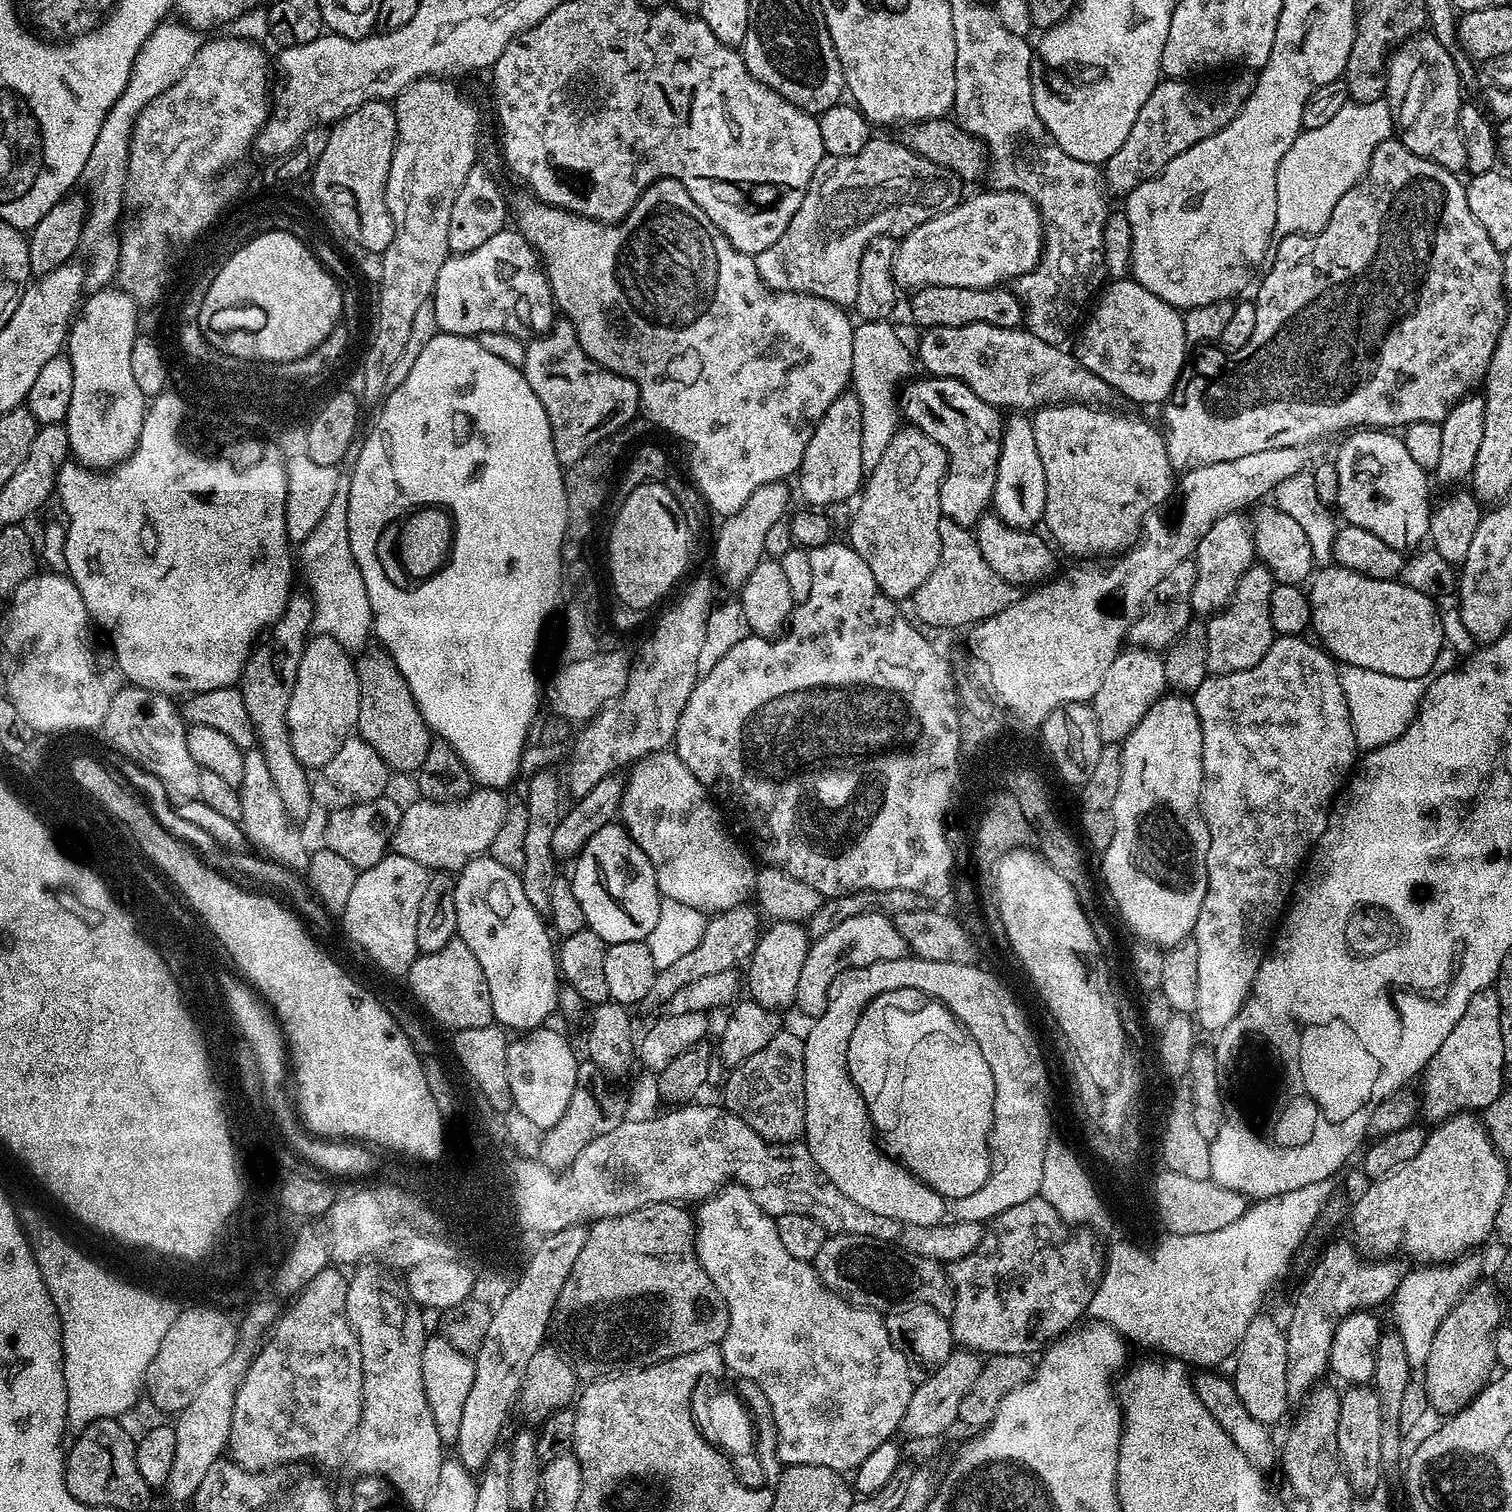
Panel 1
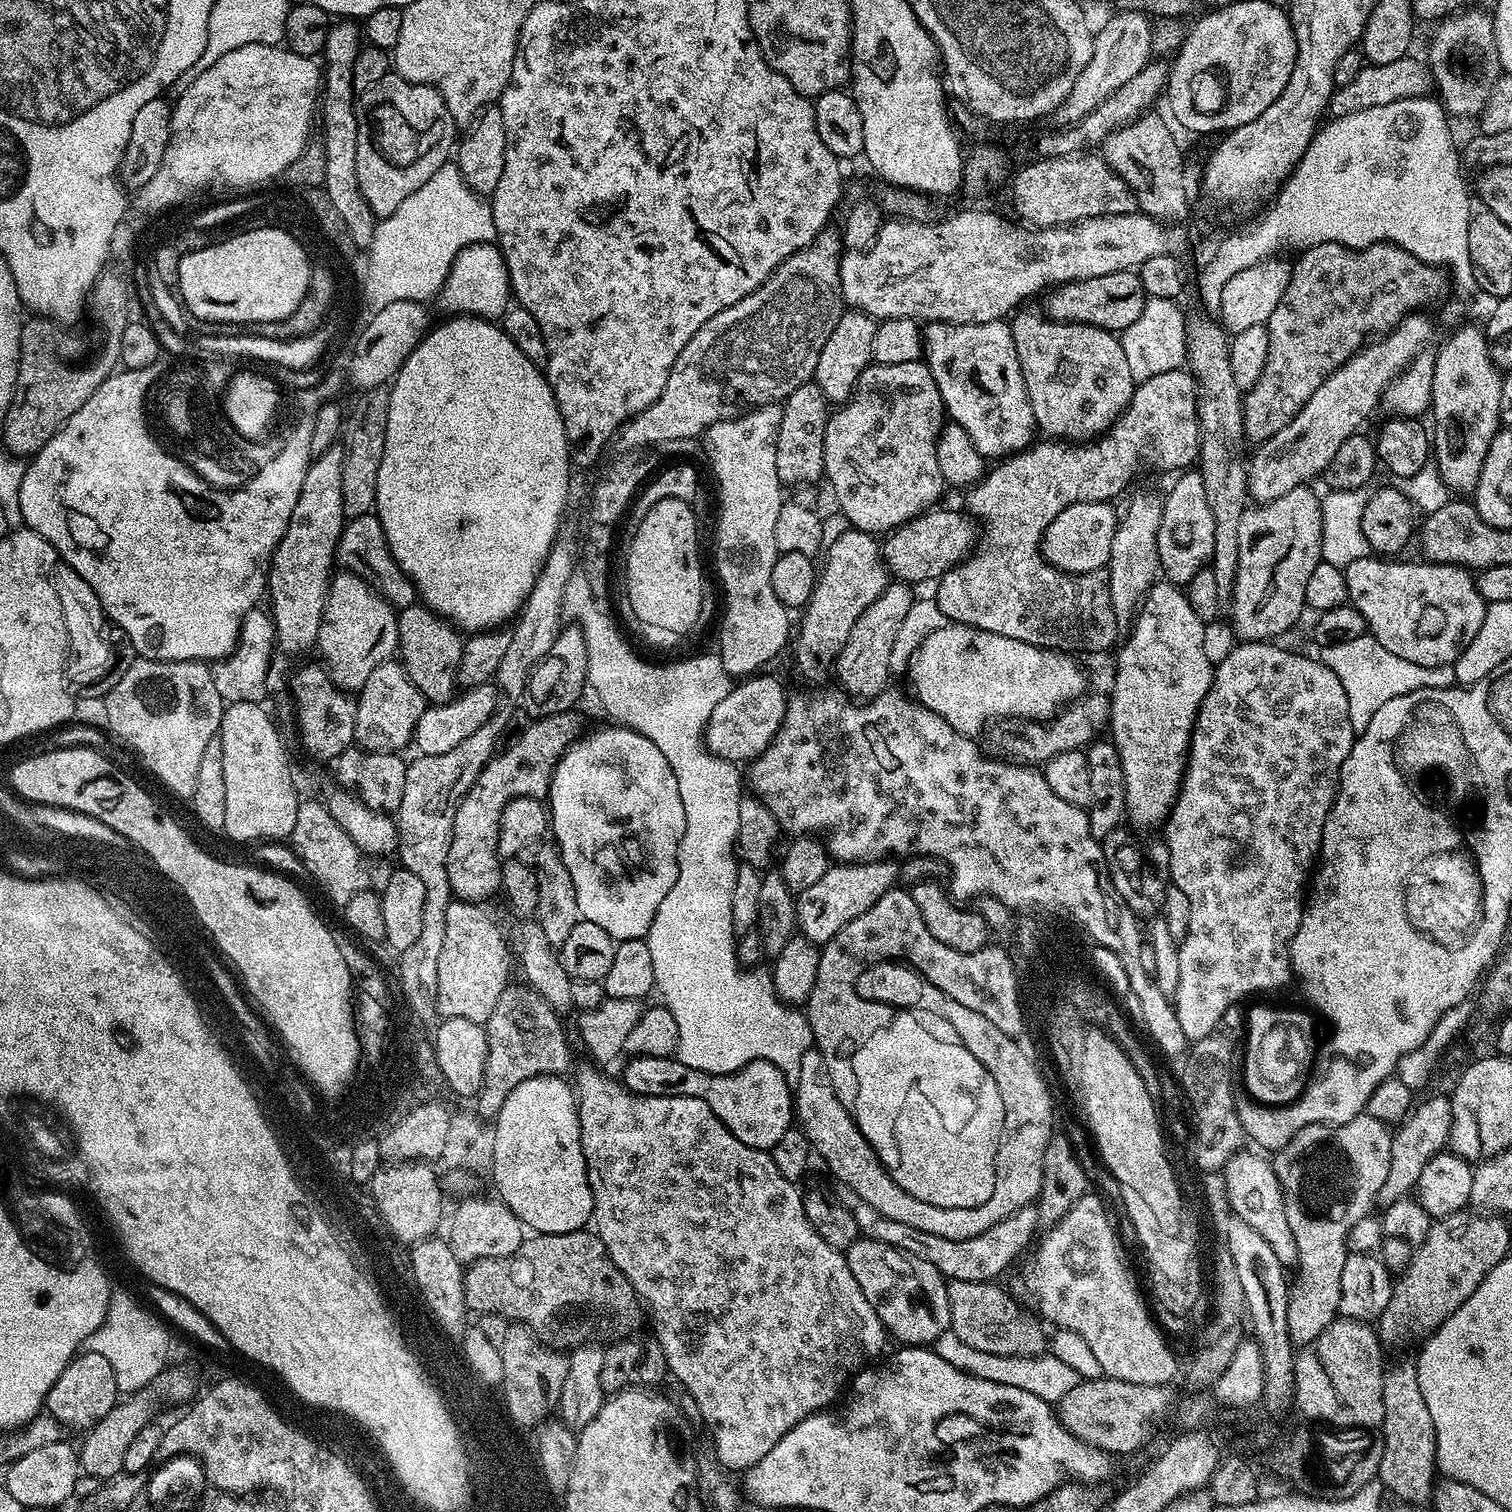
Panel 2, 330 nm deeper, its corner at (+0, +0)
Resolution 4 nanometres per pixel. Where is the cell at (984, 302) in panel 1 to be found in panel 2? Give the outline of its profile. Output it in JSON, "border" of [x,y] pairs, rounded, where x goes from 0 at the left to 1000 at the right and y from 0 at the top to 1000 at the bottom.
{"border":[[[749,179],[729,181],[726,184],[708,185],[706,188],[696,190],[692,196],[692,206],[695,211],[702,212],[703,214],[723,214],[736,221],[742,220],[747,216],[758,199],[753,182]]]}

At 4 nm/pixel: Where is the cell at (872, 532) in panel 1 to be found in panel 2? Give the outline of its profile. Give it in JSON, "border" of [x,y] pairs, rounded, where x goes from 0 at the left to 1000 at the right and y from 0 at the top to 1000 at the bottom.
{"border":[[[588,386],[584,393],[569,407],[567,411],[565,411],[562,422],[560,422],[560,427],[557,427],[552,440],[552,444],[556,444],[556,454],[563,460],[562,461],[573,464],[588,452],[587,445],[590,442],[589,433],[592,426],[592,420],[604,397],[603,390],[604,390],[600,386]]]}

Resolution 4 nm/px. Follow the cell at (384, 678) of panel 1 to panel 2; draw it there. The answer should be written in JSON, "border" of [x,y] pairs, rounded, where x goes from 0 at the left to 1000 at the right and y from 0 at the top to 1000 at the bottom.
{"border":[[[278,398],[271,400],[271,402],[264,403],[262,411],[265,423],[263,437],[267,440],[270,450],[284,466],[296,465],[303,458],[302,444],[303,438],[306,438],[308,421],[294,408],[288,407]]]}

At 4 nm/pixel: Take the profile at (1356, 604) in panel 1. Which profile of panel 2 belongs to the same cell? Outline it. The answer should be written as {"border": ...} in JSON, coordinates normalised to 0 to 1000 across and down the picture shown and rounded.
{"border":[[[911,369],[908,373],[899,373],[893,372],[893,380],[889,380],[889,384],[892,388],[892,396],[894,401],[901,406],[905,412],[905,418],[919,433],[925,433],[925,435],[930,435],[930,438],[935,438],[938,440],[956,440],[962,440],[963,436],[970,430],[970,427],[978,419],[981,411],[983,398],[979,395],[976,390],[974,379],[963,373],[948,373],[938,372],[939,373],[920,373],[920,370]]]}

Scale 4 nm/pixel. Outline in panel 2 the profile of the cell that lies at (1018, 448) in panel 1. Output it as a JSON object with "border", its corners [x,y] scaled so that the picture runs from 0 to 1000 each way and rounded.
{"border":[[[664,212],[649,214],[614,214],[610,220],[610,235],[622,261],[625,273],[642,287],[644,295],[651,303],[666,303],[677,299],[683,293],[683,288],[687,286],[685,277],[679,261],[669,218]]]}

